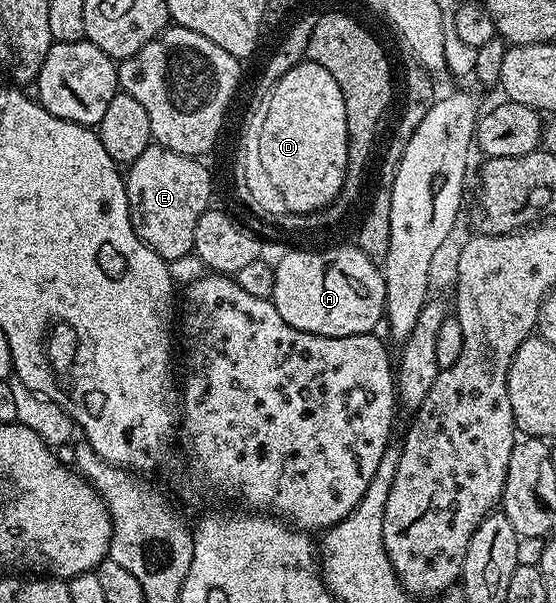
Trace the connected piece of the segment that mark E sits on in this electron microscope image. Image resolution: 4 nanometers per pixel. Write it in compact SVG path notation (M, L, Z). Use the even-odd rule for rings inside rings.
M153 143L127 166L128 210L134 231L166 262L175 263L193 252L194 227L213 204L212 173L204 163Z

